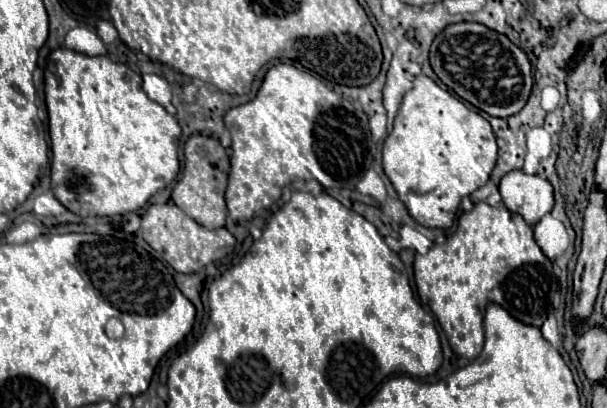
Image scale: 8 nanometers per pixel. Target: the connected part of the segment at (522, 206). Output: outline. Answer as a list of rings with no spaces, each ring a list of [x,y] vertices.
[[[524,171],[506,173],[500,181],[500,195],[502,195],[504,205],[512,213],[520,213],[528,225],[536,225],[554,207],[554,189],[552,189],[550,181],[546,181],[538,175],[526,175]]]

